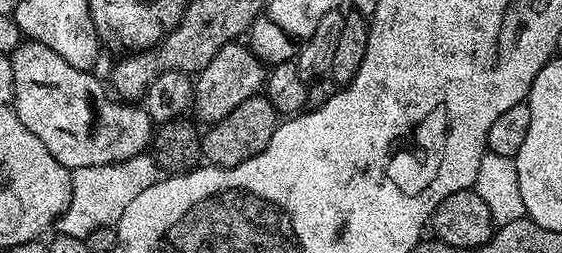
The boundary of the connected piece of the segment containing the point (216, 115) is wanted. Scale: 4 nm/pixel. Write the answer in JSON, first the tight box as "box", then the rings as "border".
{"box":[193,42,265,126],"border":[[[232,42],[230,44],[226,44],[225,46],[221,46],[221,50],[217,50],[217,54],[213,54],[213,62],[209,62],[209,66],[205,66],[198,72],[198,74],[194,77],[193,80],[193,112],[196,112],[197,115],[200,116],[201,119],[204,120],[204,125],[210,126],[216,124],[221,118],[225,118],[229,115],[233,110],[237,110],[237,106],[241,106],[241,102],[245,102],[249,99],[250,96],[258,96],[260,95],[261,89],[265,84],[265,65],[262,60],[259,59],[258,56],[254,56],[251,53],[250,47],[246,43],[243,42]]]}

